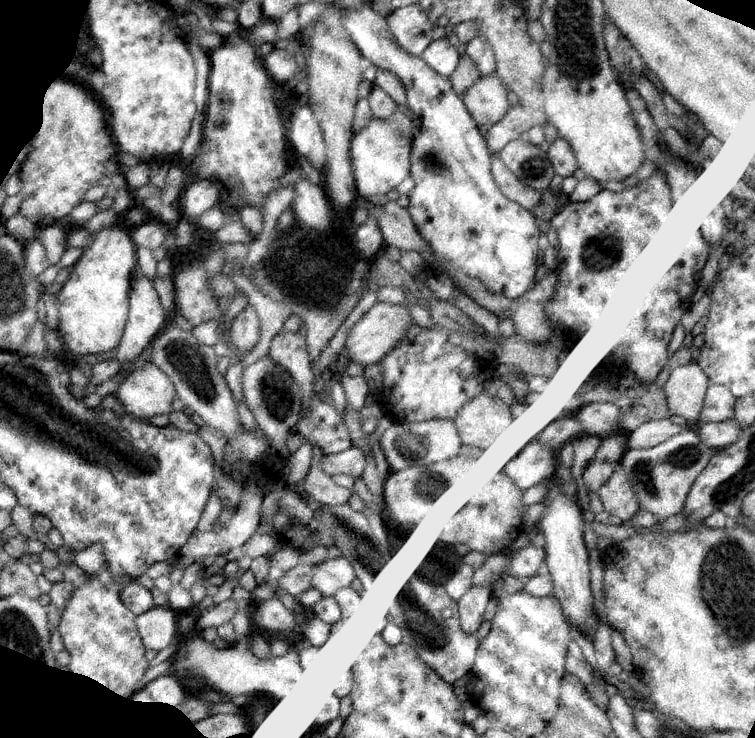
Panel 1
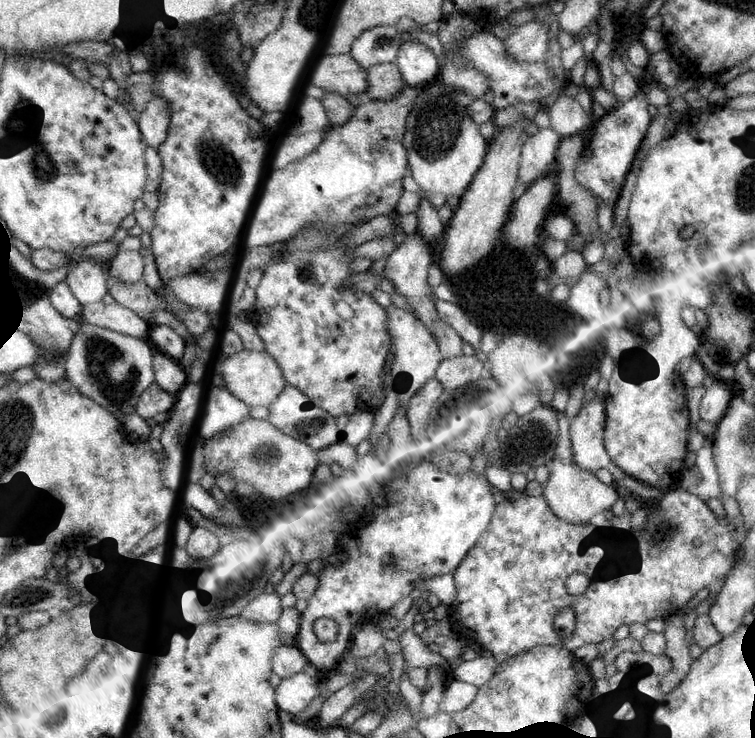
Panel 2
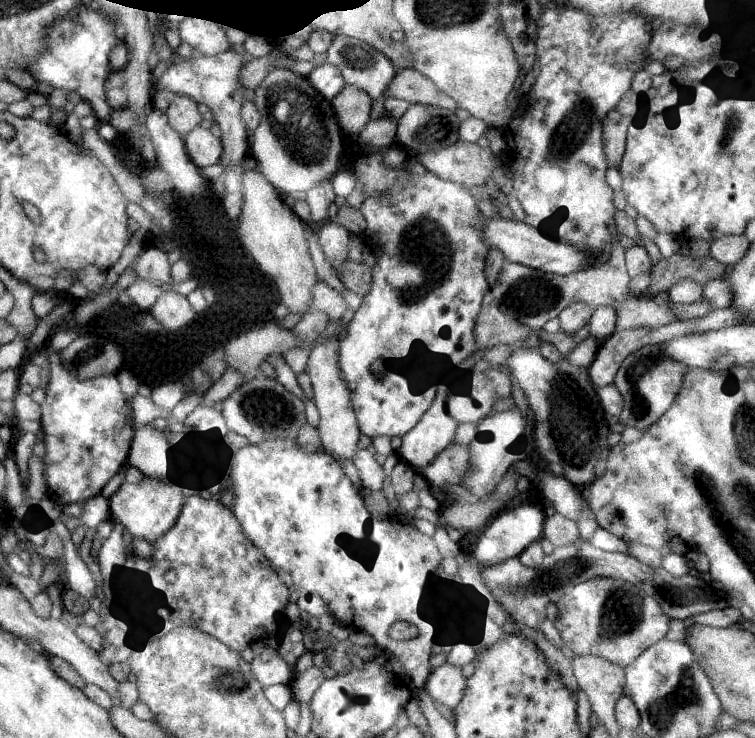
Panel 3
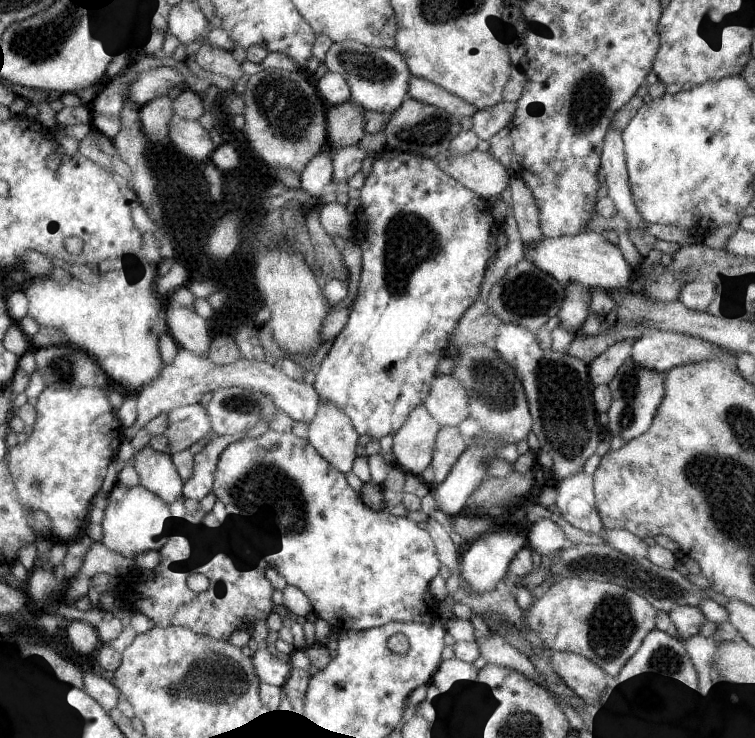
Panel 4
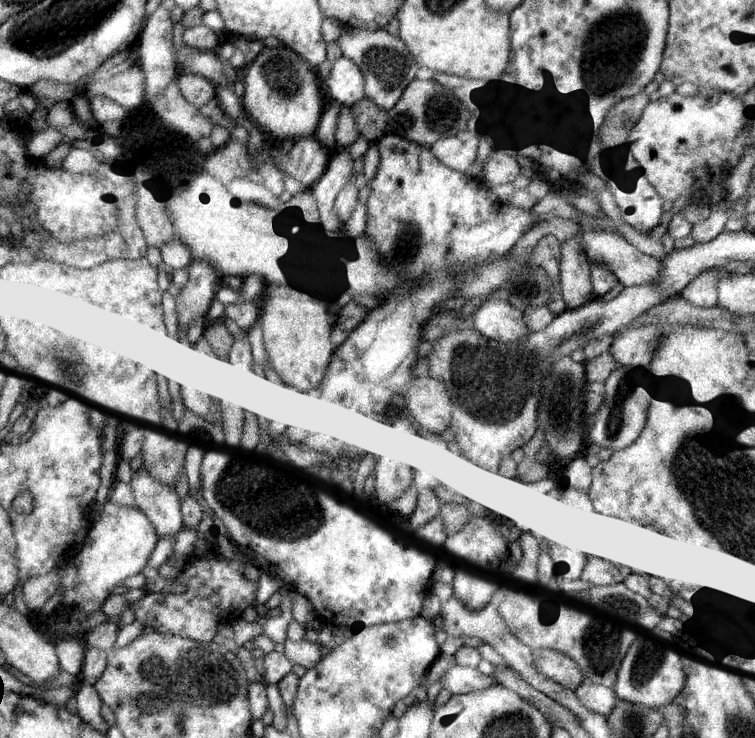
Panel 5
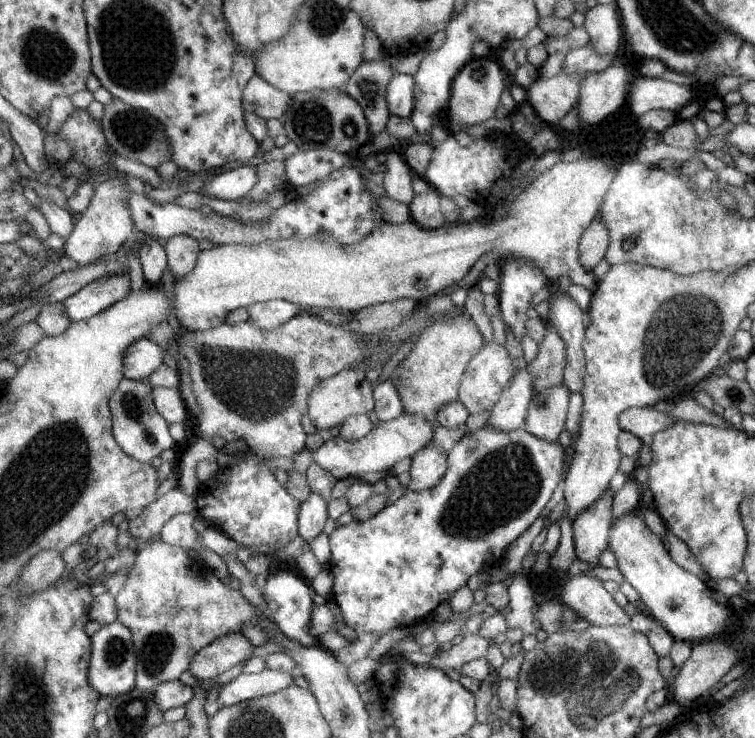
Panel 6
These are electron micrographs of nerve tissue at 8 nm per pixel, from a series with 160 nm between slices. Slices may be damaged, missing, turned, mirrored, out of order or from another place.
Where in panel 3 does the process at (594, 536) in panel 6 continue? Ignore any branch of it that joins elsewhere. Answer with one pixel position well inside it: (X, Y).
(151, 453)

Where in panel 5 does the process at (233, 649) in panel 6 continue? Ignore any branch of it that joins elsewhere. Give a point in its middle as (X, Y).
(565, 671)

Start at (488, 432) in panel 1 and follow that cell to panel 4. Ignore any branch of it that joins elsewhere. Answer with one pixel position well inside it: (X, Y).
(448, 403)

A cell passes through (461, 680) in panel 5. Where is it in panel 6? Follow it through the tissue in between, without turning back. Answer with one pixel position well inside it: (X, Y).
(245, 687)

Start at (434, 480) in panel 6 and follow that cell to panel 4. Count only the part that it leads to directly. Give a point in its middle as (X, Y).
(332, 434)

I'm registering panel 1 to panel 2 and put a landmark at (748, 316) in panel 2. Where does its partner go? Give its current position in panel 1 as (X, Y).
(31, 167)

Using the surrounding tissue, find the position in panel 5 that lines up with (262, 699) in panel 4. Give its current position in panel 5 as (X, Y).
(262, 701)

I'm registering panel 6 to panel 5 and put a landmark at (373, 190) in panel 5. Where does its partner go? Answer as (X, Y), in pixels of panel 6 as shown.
(383, 197)

